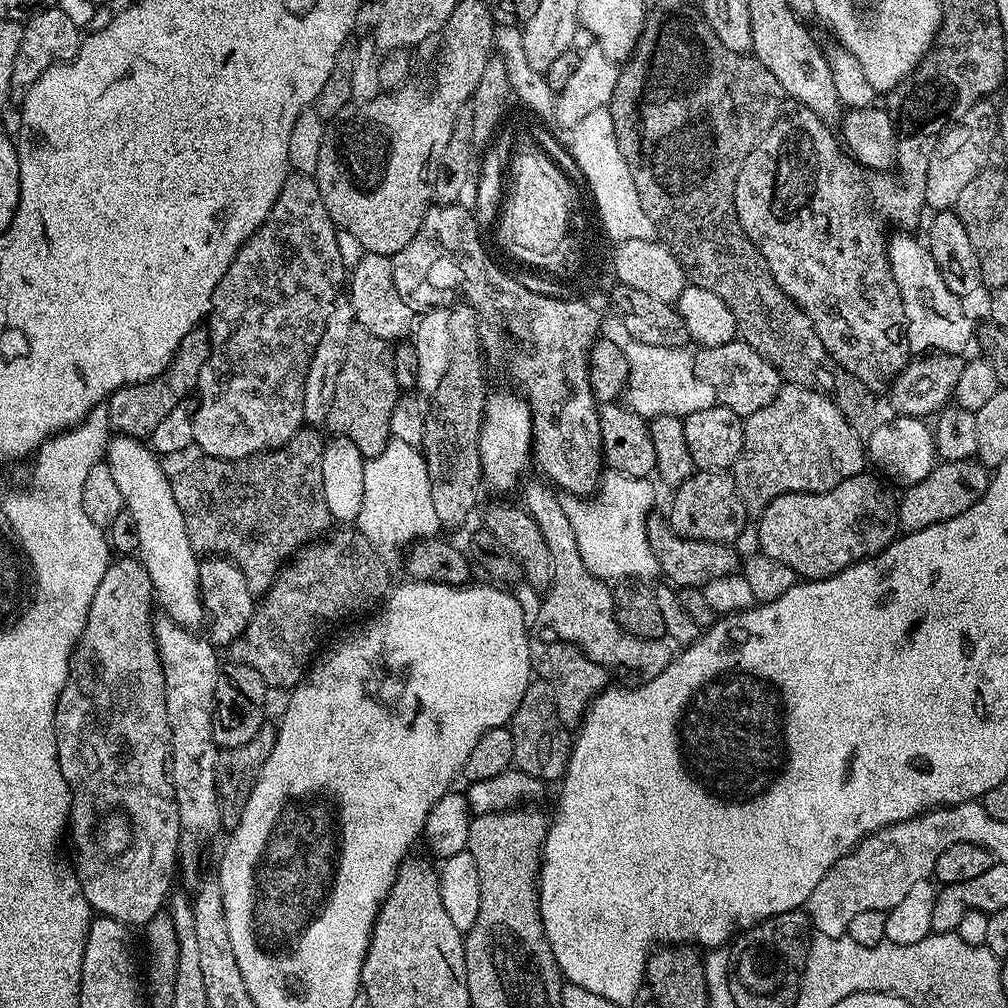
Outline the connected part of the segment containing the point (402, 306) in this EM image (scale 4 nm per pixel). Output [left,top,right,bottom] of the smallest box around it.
[346,252,414,342]

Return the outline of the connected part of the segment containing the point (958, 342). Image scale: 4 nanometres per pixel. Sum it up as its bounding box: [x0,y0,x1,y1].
[888,234,974,356]

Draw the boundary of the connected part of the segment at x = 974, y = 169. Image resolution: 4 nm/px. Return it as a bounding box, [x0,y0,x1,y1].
[924,98,1001,209]

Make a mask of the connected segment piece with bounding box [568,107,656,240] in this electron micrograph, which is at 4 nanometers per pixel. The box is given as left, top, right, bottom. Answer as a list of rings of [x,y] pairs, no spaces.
[[[607,107],[590,110],[582,122],[578,122],[570,130],[572,136],[568,140],[568,148],[584,175],[587,191],[592,194],[593,202],[602,210],[616,216],[614,231],[623,240],[651,240],[656,236],[654,222],[642,210],[638,202],[638,190],[634,190],[634,178],[630,174],[630,166],[618,146],[618,138],[614,134],[614,118]]]

